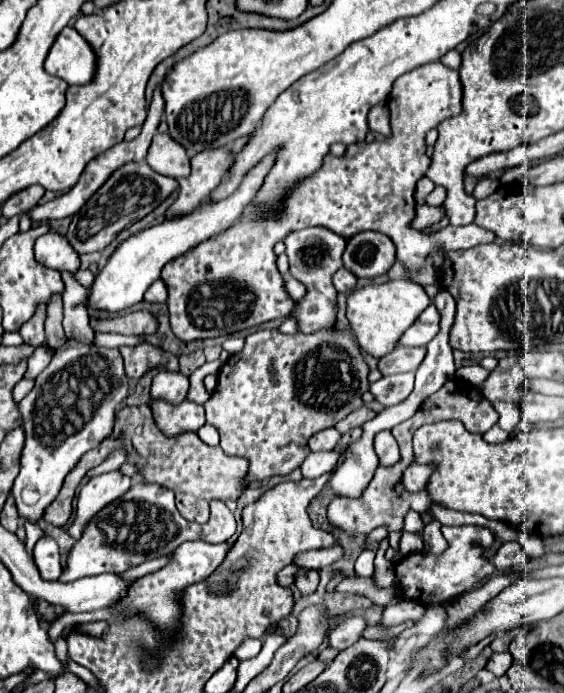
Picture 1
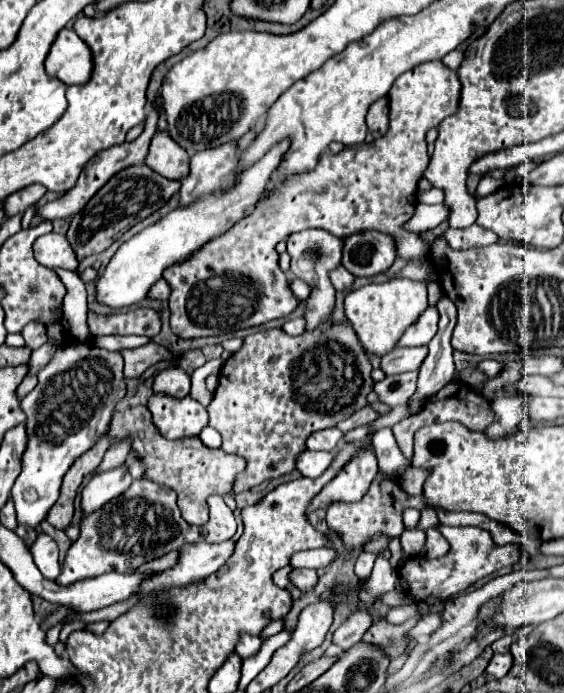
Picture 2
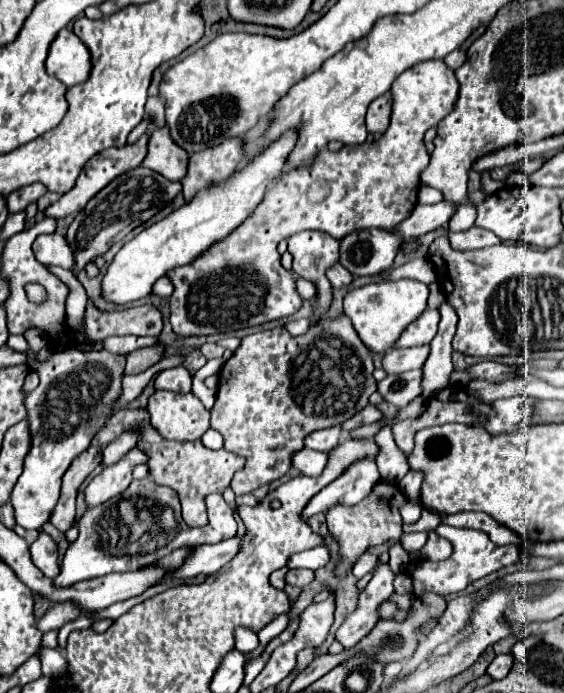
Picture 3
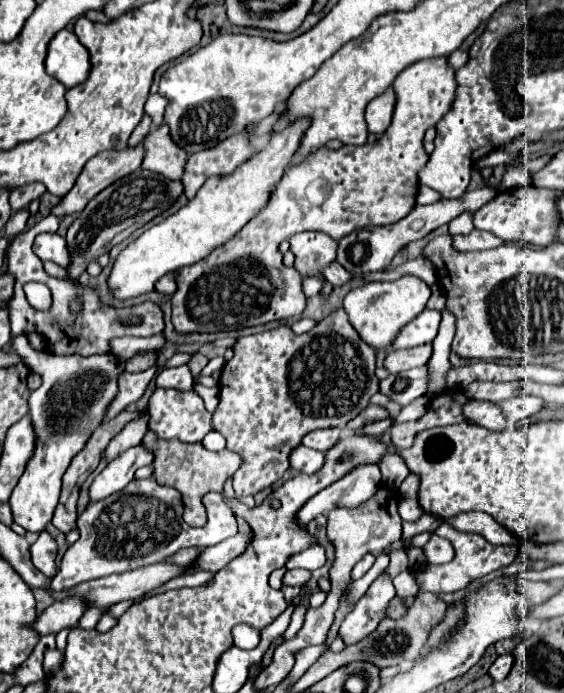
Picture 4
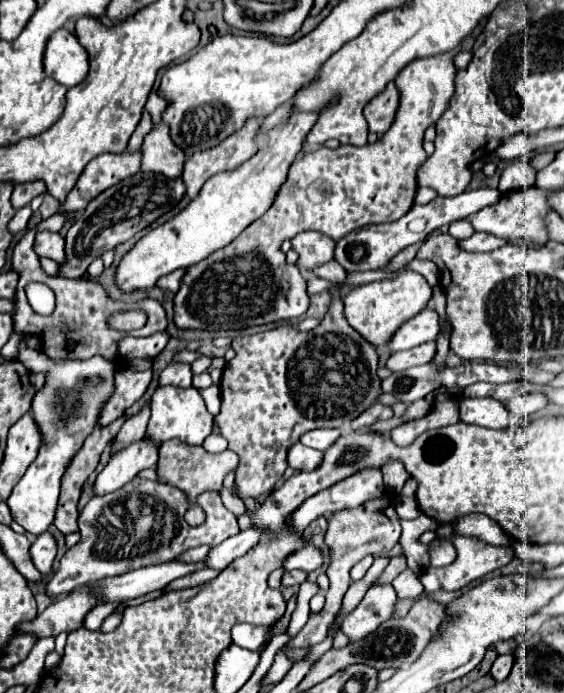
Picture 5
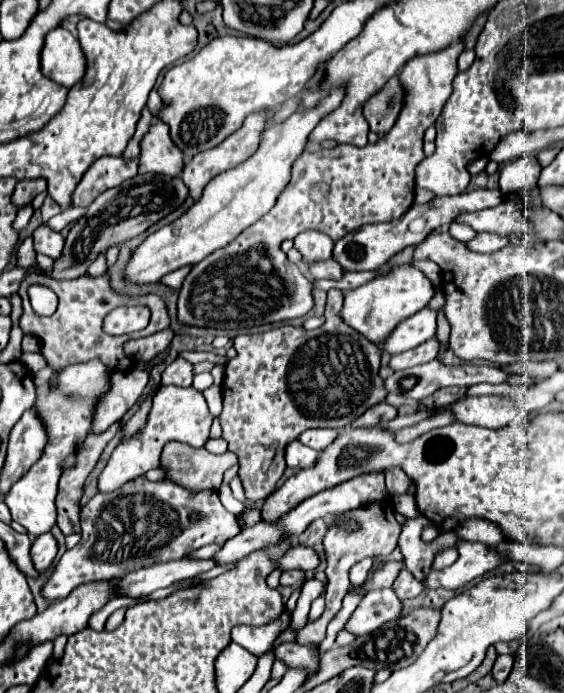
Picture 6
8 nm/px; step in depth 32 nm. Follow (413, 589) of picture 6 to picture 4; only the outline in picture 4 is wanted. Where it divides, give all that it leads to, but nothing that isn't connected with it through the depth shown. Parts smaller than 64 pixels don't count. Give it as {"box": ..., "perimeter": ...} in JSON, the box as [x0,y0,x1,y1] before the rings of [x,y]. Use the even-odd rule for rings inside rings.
{"box":[392,570,418,598],"perimeter":[[[412,570],[400,572],[392,582],[394,582],[394,588],[396,588],[396,596],[400,596],[400,598],[404,598],[404,596],[416,596],[418,594]]]}

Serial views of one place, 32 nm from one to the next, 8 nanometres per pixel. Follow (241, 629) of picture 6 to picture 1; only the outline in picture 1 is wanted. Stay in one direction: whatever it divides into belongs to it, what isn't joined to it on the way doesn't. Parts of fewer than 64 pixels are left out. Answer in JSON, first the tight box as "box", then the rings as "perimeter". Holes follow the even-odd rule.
{"box":[234,640,262,660],"perimeter":[[[244,640],[244,644],[234,652],[234,656],[238,660],[250,660],[250,658],[258,656],[260,648],[262,648],[262,642],[260,640]]]}

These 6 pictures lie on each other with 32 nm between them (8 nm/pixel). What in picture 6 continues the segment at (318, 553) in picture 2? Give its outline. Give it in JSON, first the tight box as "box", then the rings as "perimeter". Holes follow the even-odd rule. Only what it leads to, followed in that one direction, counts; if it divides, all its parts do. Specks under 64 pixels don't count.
{"box":[278,548,320,572],"perimeter":[[[292,548],[288,550],[280,560],[278,560],[278,566],[282,570],[294,570],[294,568],[300,568],[304,572],[308,570],[316,570],[320,564],[320,556],[312,550],[312,548]]]}

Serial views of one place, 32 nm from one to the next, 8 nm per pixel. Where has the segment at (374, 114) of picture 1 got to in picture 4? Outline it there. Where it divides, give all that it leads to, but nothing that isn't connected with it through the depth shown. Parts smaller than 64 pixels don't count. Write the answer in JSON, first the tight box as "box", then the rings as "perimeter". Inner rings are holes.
{"box":[366,88,394,134],"perimeter":[[[388,88],[384,94],[374,98],[366,108],[368,132],[382,134],[392,120],[392,108],[394,108],[394,92],[392,88]]]}

